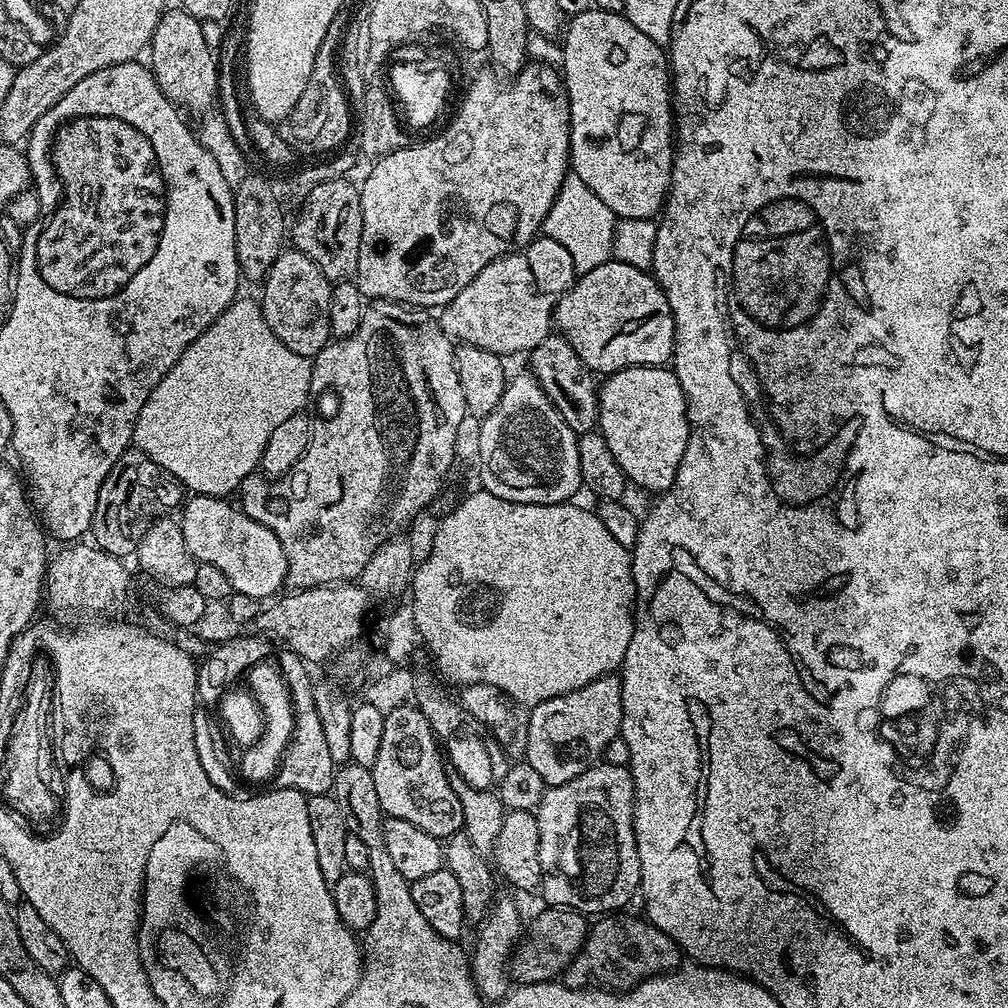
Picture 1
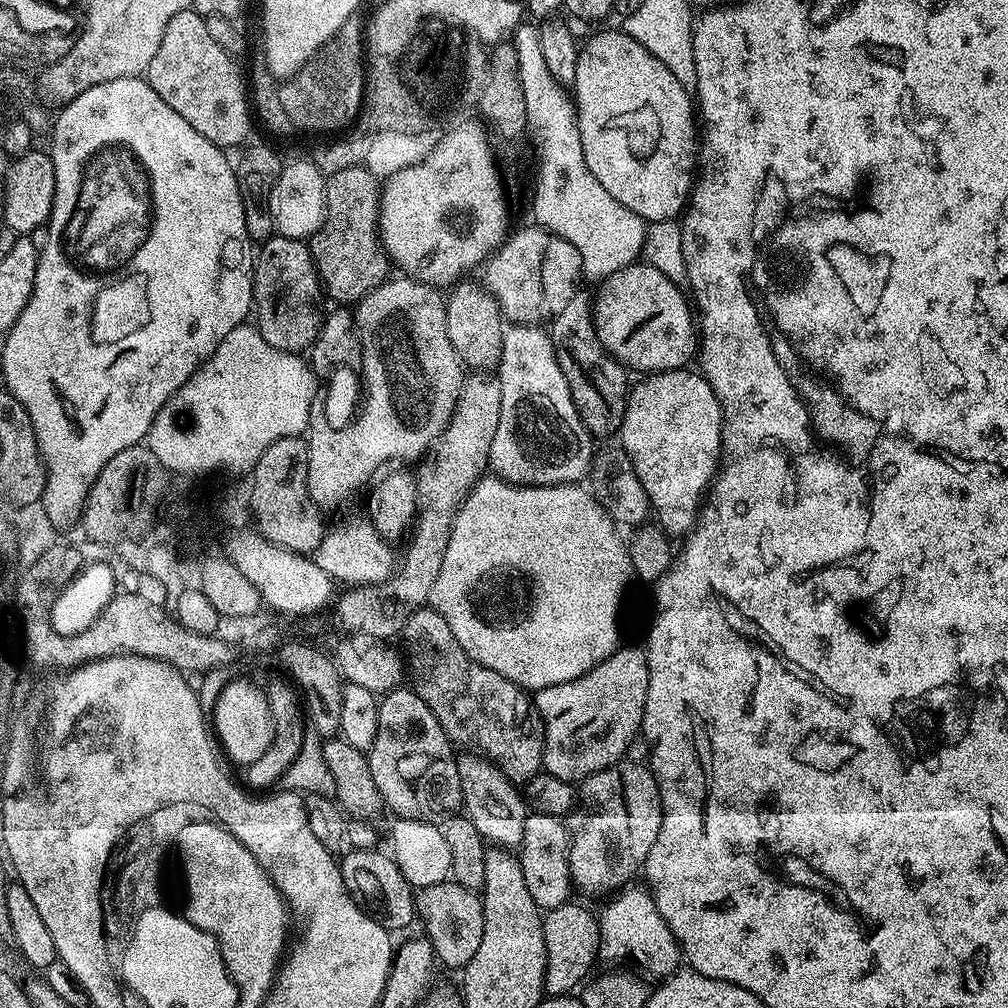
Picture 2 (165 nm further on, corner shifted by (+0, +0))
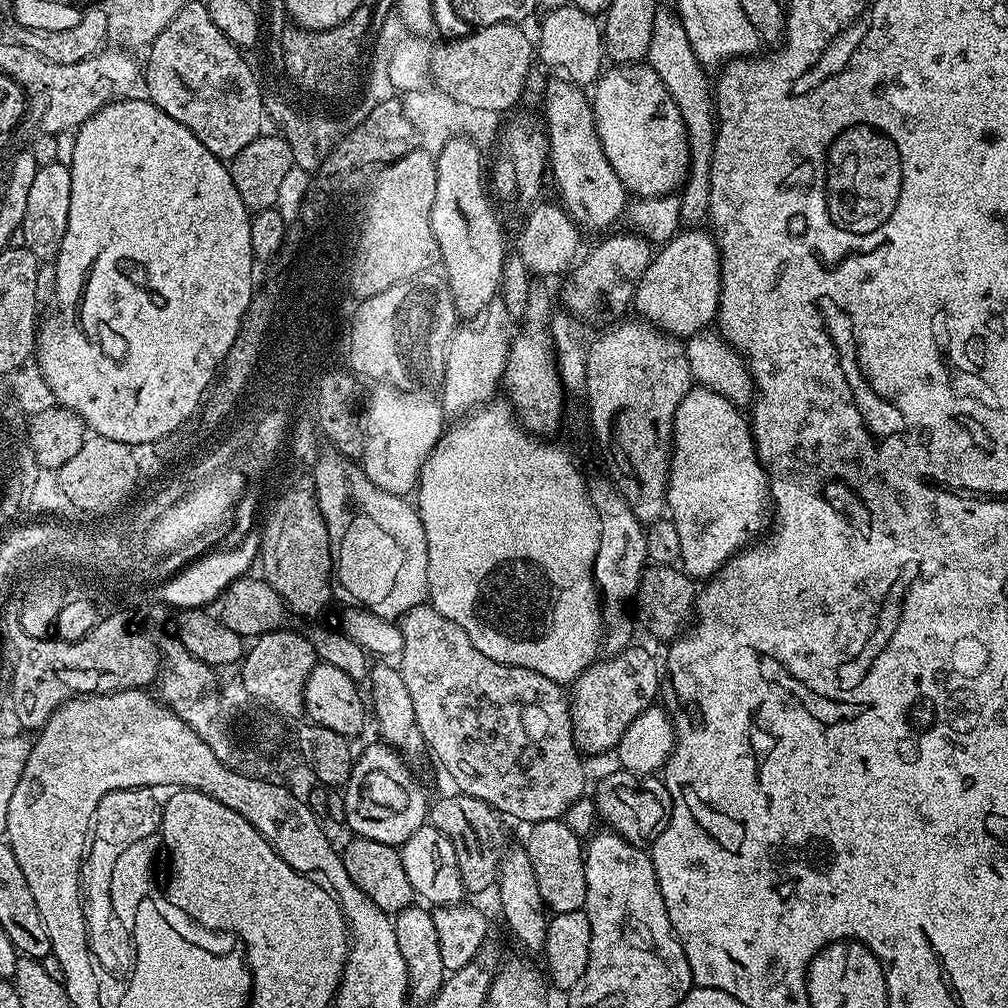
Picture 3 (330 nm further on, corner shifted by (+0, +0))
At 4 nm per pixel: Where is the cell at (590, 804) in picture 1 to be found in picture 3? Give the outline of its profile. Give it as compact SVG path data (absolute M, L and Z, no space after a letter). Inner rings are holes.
M623 770L602 778L595 785L594 799L601 821L605 820L611 831L618 833L637 846L650 846L662 834L672 811L672 799L663 779L655 775L639 777Z

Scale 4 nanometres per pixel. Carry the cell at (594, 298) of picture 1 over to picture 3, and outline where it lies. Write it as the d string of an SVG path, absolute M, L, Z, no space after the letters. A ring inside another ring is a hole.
M681 230L653 255L636 286L634 308L649 324L677 338L703 333L720 309L720 245L709 231Z

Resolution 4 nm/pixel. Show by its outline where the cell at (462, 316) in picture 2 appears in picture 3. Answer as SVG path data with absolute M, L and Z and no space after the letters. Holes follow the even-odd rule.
M456 134L448 138L436 156L436 189L434 190L434 206L432 207L432 229L434 230L434 238L439 244L439 259L444 260L444 269L442 275L448 282L448 288L452 291L454 298L454 306L456 307L457 317L467 318L478 314L478 310L482 310L491 300L497 299L500 291L500 279L504 273L504 257L506 249L504 249L504 232L500 229L500 224L496 221L496 216L492 213L492 208L488 205L488 196L484 193L484 164L480 161L480 152L476 149L476 144L472 140L467 140L467 135Z

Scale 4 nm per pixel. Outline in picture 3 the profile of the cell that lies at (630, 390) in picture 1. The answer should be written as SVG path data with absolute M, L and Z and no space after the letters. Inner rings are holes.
M693 386L674 414L666 508L672 525L678 530L678 542L682 542L680 564L693 578L715 577L737 552L749 547L761 535L764 523L770 520L768 473L756 455L756 441L752 439L749 421L745 413L743 416L740 412L743 411L737 405L713 388Z

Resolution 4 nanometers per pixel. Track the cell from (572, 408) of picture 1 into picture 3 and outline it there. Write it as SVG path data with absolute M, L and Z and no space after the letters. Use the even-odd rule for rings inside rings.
M632 230L627 231L621 236L608 235L608 244L604 244L604 247L596 244L592 248L595 253L592 259L580 268L576 276L565 281L562 293L568 297L569 302L586 304L587 309L592 312L599 309L599 304L608 303L608 312L614 314L624 307L629 293L635 294L636 286L652 260L654 248L643 236Z

